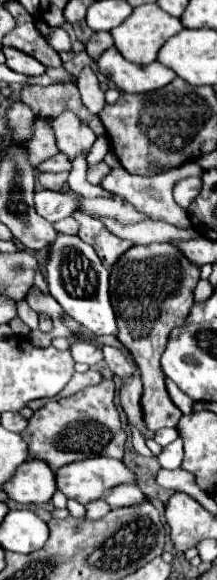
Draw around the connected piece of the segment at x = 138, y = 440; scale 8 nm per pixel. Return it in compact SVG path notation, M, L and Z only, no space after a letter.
M128 422L128 426L131 430L132 444L135 451L140 455L151 457L153 454L150 451L150 449L147 448L147 445L144 440L144 437L142 436L142 433L136 427L132 426L132 424L130 424L129 422Z

